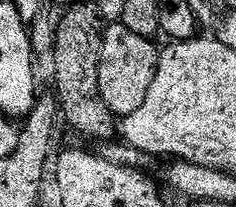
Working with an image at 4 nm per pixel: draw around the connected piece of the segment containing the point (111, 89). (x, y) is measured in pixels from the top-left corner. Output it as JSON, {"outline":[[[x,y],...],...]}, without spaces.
{"outline":[[[122,21],[112,22],[104,29],[99,53],[99,98],[105,100],[105,108],[109,108],[116,119],[133,116],[133,112],[145,104],[145,96],[153,85],[153,76],[157,76],[160,47],[155,44],[150,38],[129,32]]]}

